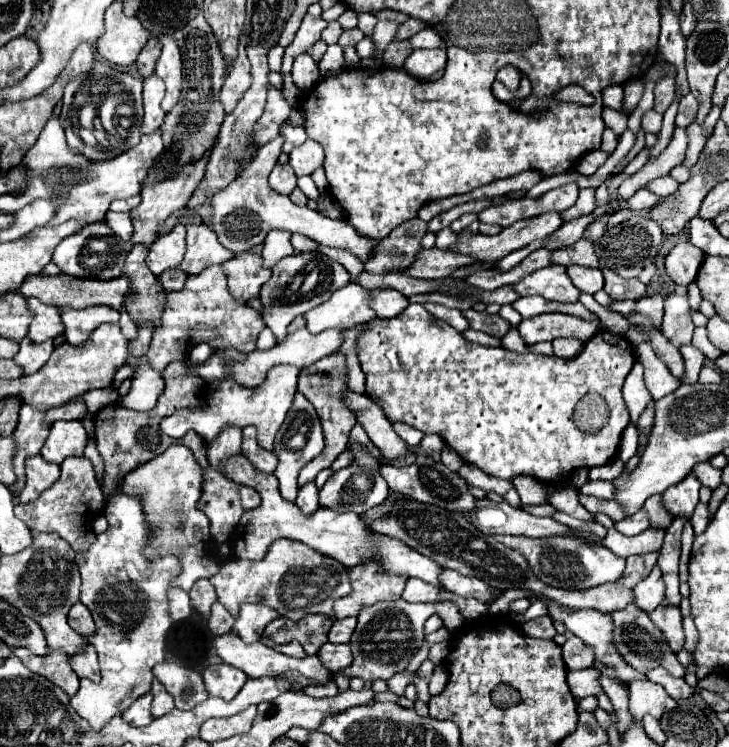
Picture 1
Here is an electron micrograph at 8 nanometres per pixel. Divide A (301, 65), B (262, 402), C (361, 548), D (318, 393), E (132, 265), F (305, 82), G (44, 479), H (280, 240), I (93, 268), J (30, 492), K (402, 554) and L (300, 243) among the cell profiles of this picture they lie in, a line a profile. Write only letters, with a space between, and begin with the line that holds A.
A F
B
C K
D
E
G J
H
I
L

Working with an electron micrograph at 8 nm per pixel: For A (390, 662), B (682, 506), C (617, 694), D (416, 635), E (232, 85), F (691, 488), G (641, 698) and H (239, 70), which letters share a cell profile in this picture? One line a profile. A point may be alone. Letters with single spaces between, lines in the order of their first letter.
A D
B F
C
E H
G

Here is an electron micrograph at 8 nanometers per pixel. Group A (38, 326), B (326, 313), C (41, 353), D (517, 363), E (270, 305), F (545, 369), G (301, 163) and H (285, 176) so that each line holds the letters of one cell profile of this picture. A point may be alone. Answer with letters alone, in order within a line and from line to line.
A
B
C
D F
E
G
H

